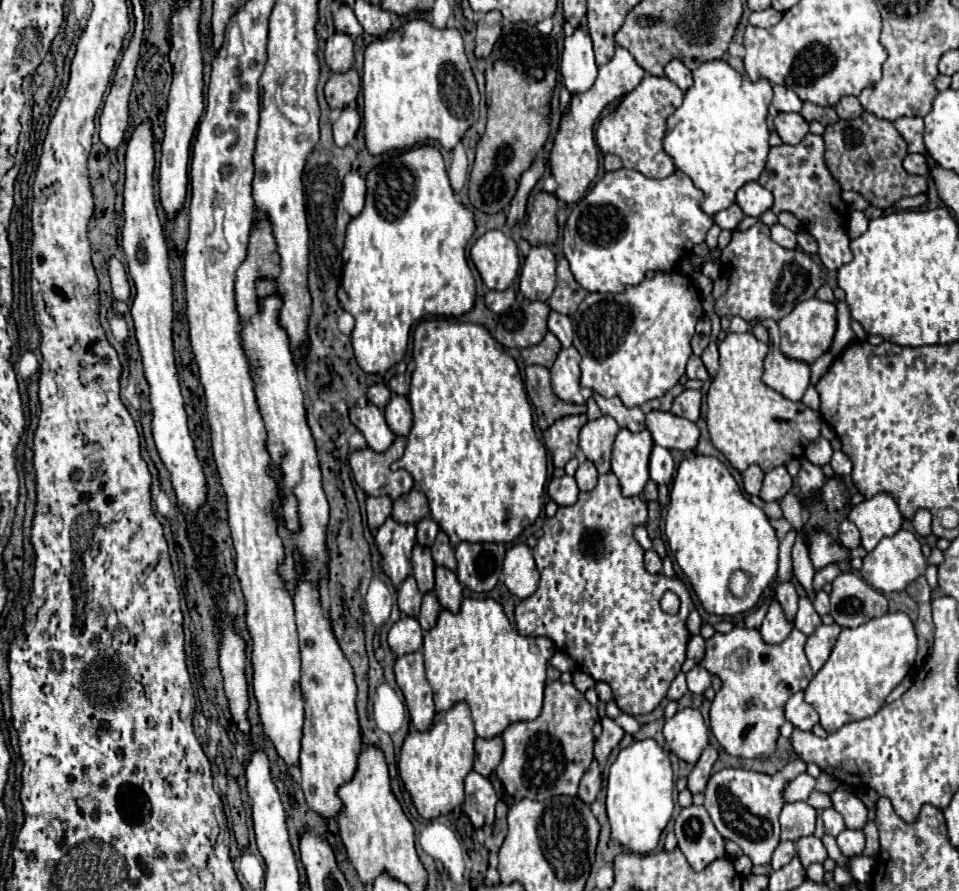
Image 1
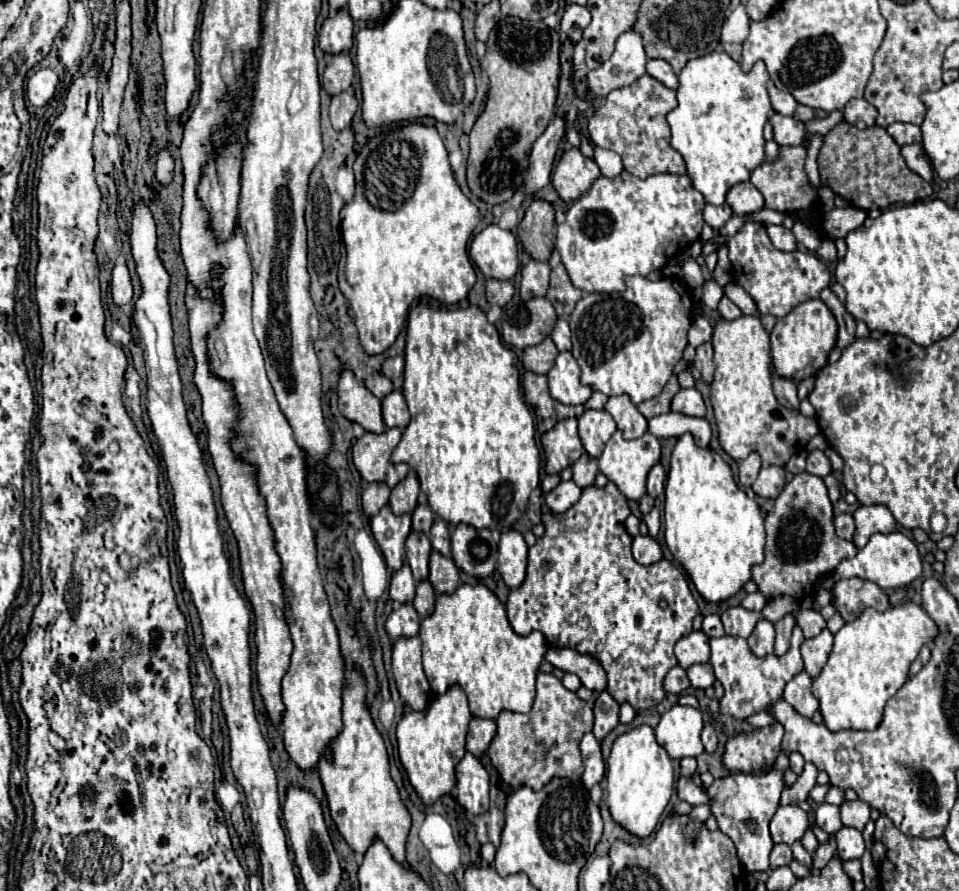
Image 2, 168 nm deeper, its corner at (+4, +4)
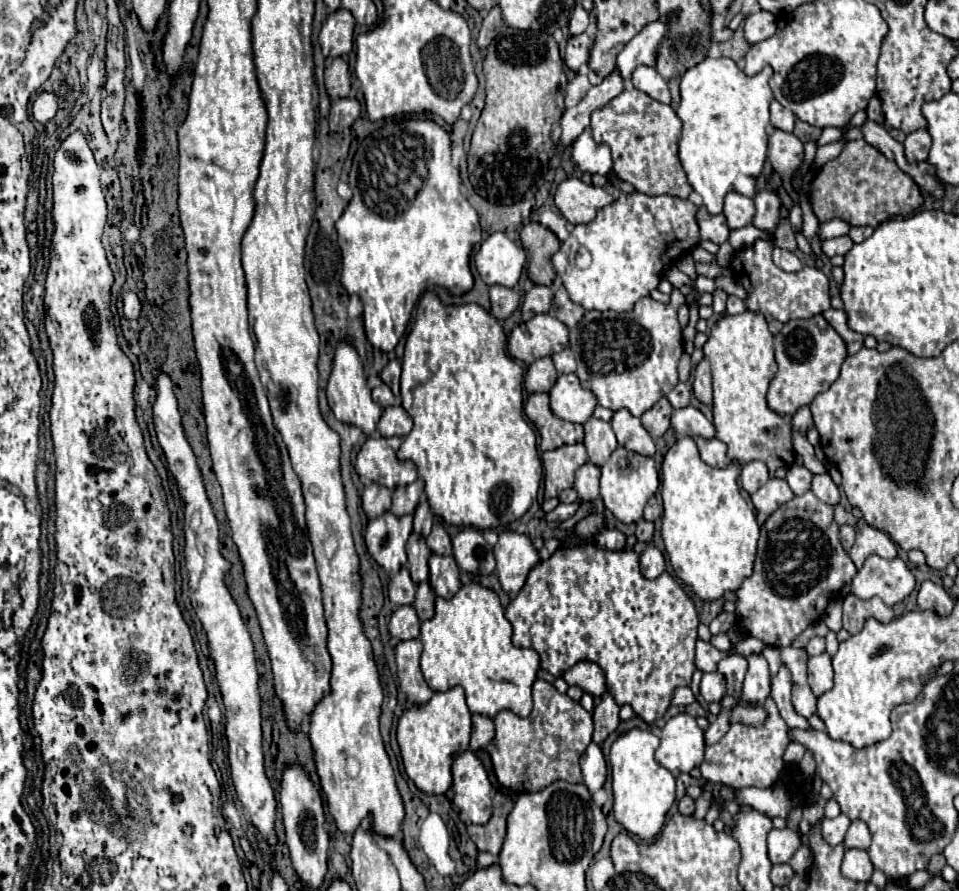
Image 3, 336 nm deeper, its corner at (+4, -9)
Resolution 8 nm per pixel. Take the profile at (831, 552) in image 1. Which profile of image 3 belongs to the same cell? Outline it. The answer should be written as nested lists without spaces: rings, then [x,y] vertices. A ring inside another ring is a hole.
[[[806,491],[804,495],[784,503],[784,507],[774,511],[768,517],[768,521],[762,525],[758,555],[754,561],[754,573],[752,577],[744,579],[742,587],[736,591],[738,595],[736,621],[752,637],[758,637],[764,643],[770,643],[772,647],[792,645],[796,635],[800,635],[814,621],[822,619],[828,601],[838,597],[840,589],[856,573],[856,565],[840,545],[838,523],[834,521],[832,513],[834,513],[832,505],[822,503],[820,499],[816,499],[816,495],[812,495],[812,491]]]

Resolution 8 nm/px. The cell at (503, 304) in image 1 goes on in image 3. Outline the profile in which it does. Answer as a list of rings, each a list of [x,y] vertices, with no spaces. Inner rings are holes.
[[[490,287],[490,303],[492,303],[492,315],[498,321],[504,321],[518,309],[520,295],[516,295],[508,287]]]

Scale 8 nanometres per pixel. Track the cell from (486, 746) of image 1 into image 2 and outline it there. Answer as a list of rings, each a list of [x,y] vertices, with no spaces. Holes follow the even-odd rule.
[[[472,718],[470,730],[468,730],[468,742],[466,750],[474,756],[482,756],[482,752],[488,748],[496,734],[496,722],[490,718]]]

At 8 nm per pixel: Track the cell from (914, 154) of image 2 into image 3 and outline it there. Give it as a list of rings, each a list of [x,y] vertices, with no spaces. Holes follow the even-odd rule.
[[[918,129],[914,133],[910,133],[904,141],[904,155],[908,163],[920,163],[928,159],[928,151],[930,151],[932,139],[928,135],[926,129]]]

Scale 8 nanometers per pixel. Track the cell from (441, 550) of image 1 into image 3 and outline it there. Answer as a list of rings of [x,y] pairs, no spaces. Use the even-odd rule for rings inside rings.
[[[442,525],[432,527],[432,533],[428,537],[428,547],[436,555],[452,555],[452,543],[450,543],[450,537]]]

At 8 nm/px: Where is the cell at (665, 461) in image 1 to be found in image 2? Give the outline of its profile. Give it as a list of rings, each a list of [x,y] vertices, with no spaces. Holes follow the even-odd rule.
[[[656,464],[648,474],[648,494],[654,500],[662,498],[662,494],[664,494],[664,480],[666,480],[666,472],[664,472],[662,464]]]

